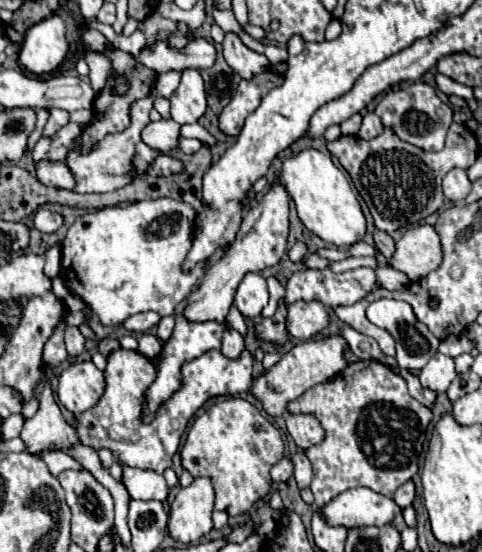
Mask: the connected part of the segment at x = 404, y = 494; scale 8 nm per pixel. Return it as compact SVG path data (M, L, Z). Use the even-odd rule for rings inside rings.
M407 481L407 483L403 483L403 485L395 491L393 501L395 501L401 509L405 509L405 507L409 507L409 505L413 503L413 497L415 497L415 485L413 485L413 481Z

